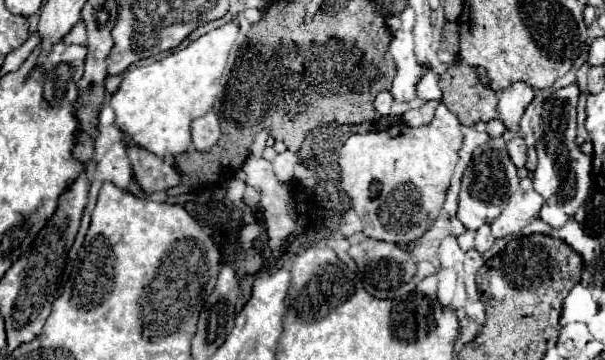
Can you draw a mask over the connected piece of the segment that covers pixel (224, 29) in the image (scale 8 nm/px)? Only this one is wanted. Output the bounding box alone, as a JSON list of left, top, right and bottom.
[111,18,239,158]

